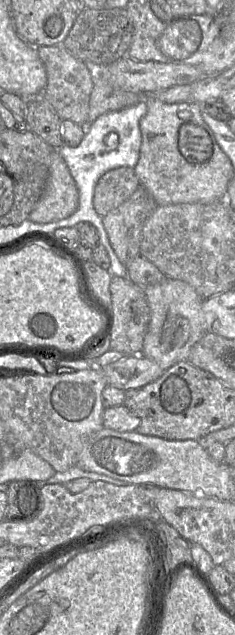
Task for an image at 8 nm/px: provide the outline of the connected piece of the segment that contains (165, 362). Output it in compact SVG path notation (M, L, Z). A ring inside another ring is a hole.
M168 277L158 284L145 286L143 289L150 307L150 321L140 355L166 371L173 364L188 360L194 344L208 332L202 310L204 300L188 283Z

